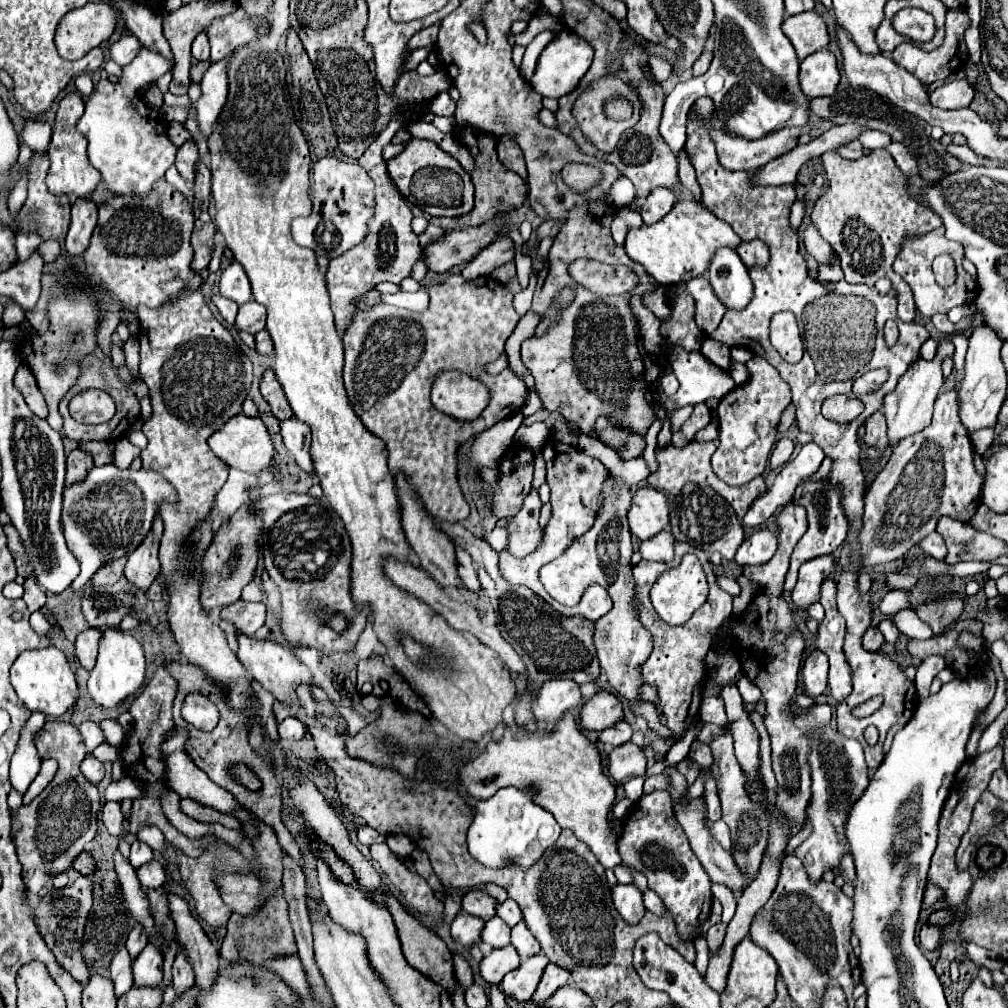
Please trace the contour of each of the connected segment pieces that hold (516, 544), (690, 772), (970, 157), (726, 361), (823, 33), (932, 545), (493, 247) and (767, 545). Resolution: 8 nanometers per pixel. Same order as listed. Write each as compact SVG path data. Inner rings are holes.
M532 488L532 492L524 500L522 510L514 516L514 522L510 524L510 544L508 544L510 554L524 558L540 546L544 534L538 523L541 507L538 490Z
M685 758L683 761L681 761L676 766L677 766L679 772L683 776L685 776L689 785L694 783L696 778L699 776L699 773L700 773L699 765L689 758Z
M950 144L950 146L948 146L948 152L950 152L952 156L958 156L958 160L962 160L964 164L980 164L980 156L976 156L968 146Z
M704 338L702 342L702 354L712 362L716 364L718 368L724 368L726 372L732 368L732 358L730 358L730 348L712 340L712 338Z
M802 12L796 16L788 16L782 24L784 34L796 48L800 60L828 46L828 28L826 22L816 12Z
M938 532L928 534L924 540L920 540L918 546L922 548L922 552L932 554L936 560L944 560L944 556L946 556L946 544Z
M502 236L502 240L498 238L488 248L484 248L474 260L470 260L462 270L462 276L466 280L476 280L478 276L490 276L494 268L512 262L514 254L516 254L514 240L510 236Z
M756 530L750 538L744 540L744 544L738 548L734 562L740 566L752 566L752 564L764 564L768 562L778 548L778 538L770 530Z

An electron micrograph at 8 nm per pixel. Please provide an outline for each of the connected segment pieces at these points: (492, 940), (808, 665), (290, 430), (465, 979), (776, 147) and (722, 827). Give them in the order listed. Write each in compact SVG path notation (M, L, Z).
M494 916L492 920L486 922L484 930L482 930L482 942L490 944L492 948L504 948L510 944L510 926L504 924L504 920L500 920L498 916Z
M814 650L802 668L802 676L804 676L804 692L812 698L820 696L826 692L828 688L828 656L824 656L824 652Z
M290 418L284 420L282 424L282 438L284 444L288 448L288 452L296 458L296 464L306 472L306 474L314 474L312 468L312 458L310 458L310 428L308 424L300 422L298 418Z
M452 954L452 960L454 960L454 972L456 972L456 976L458 976L460 984L462 984L464 988L468 988L468 986L472 984L470 964L468 964L468 962L466 962L462 956L458 956L458 954Z
M810 122L802 128L782 128L760 140L742 140L732 134L712 130L712 140L718 150L718 160L724 168L730 170L754 170L784 152L790 152L798 144L798 136L810 132L816 122Z
M718 820L718 822L706 822L708 824L708 830L712 832L712 836L722 844L722 848L724 850L730 850L730 846L732 846L732 840L730 840L730 830L728 830L728 826L722 822L722 820Z

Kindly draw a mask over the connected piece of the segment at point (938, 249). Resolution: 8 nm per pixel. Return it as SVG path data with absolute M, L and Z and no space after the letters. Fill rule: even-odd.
M944 226L936 228L934 232L928 232L924 236L912 236L906 240L906 244L902 246L896 262L894 262L894 272L900 274L908 286L912 288L914 292L914 300L916 300L916 308L920 310L922 316L930 318L934 314L946 314L948 310L956 308L956 306L964 306L964 304L972 304L976 300L976 294L978 294L978 284L976 280L962 268L962 260L964 260L964 248L958 244L958 242L952 242L944 236ZM938 254L952 254L954 262L956 262L956 270L958 270L958 280L956 284L952 284L950 288L940 288L936 282L934 282L934 276L932 276L932 260L938 256Z

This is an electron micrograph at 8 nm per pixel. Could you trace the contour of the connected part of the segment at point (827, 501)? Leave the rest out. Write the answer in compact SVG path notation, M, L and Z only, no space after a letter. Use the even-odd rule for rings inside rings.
M822 480L822 482L810 482L810 484L800 484L796 494L794 494L794 502L798 504L804 504L806 510L808 510L808 530L806 534L800 538L800 542L796 544L794 552L792 552L792 558L790 558L790 570L786 574L786 580L784 580L784 592L790 592L796 584L796 578L798 578L798 568L812 560L812 558L818 558L818 556L826 556L826 554L832 554L834 550L838 550L844 540L846 540L846 532L848 532L848 520L844 516L844 510L840 506L840 496L838 492L830 486L828 480ZM810 490L810 494L806 494ZM814 490L814 494L812 494Z

